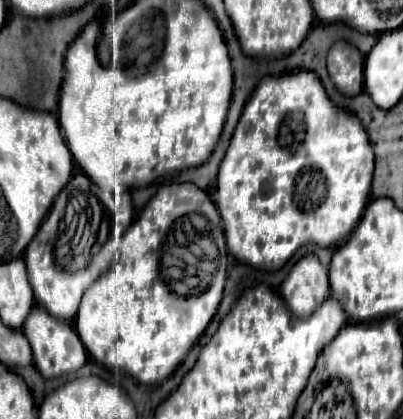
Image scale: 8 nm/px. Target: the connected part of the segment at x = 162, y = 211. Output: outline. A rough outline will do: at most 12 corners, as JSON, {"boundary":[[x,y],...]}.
{"boundary":[[160,186],[85,291],[75,331],[96,362],[163,383],[207,329],[223,269],[199,297],[161,279],[159,247],[199,187]]}

